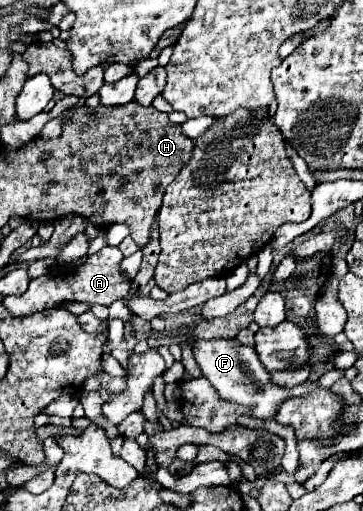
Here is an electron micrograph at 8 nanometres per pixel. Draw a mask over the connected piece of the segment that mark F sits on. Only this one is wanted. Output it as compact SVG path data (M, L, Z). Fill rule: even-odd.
M235 338L233 340L197 340L193 342L195 360L201 368L201 372L207 376L207 380L213 384L213 388L219 392L219 396L227 402L251 406L251 416L261 420L271 420L277 414L279 404L285 398L301 396L318 388L317 384L300 384L291 389L275 386L271 382L269 372L259 362L257 352L249 346L241 346Z

